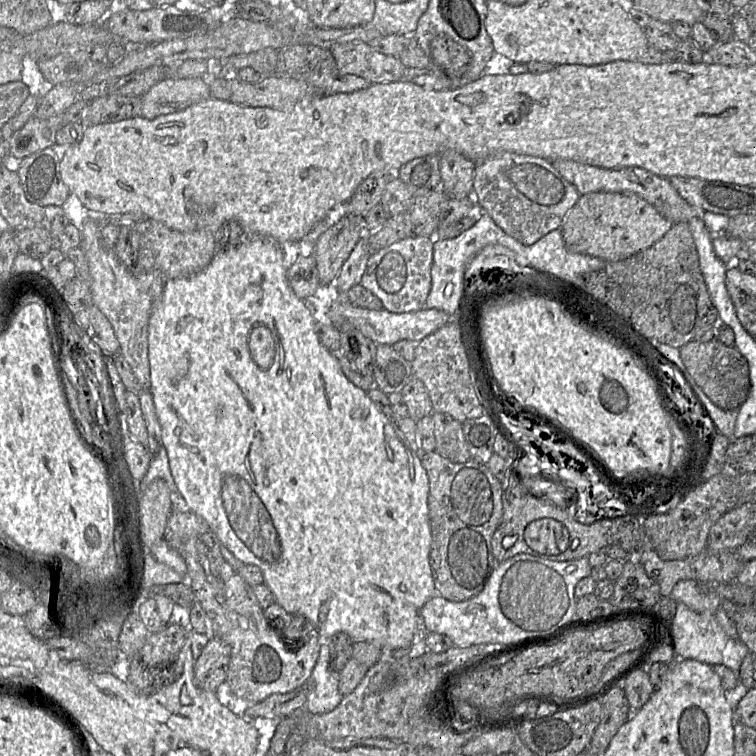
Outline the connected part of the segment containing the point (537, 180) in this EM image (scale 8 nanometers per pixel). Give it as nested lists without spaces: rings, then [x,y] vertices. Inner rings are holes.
[[[504,152],[475,164],[473,197],[478,211],[489,214],[507,235],[524,245],[533,245],[549,232],[559,229],[563,219],[581,196],[577,188],[553,166],[552,161],[544,158]]]

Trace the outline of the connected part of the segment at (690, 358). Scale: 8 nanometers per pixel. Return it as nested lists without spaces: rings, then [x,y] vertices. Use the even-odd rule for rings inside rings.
[[[718,339],[708,342],[691,340],[680,348],[680,356],[692,379],[716,406],[734,410],[746,401],[750,390],[750,370],[746,358],[736,347],[726,346]]]

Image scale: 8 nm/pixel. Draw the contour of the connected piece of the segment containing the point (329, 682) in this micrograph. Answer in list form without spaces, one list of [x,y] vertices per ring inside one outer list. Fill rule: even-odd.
[[[327,641],[320,646],[319,656],[307,683],[308,696],[305,708],[313,714],[334,710],[342,701],[339,692],[339,672],[329,667],[330,651]]]

